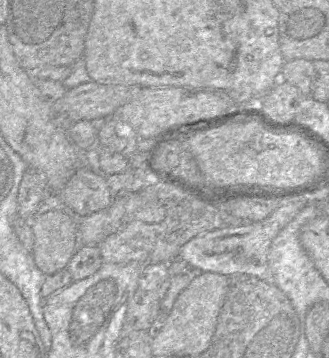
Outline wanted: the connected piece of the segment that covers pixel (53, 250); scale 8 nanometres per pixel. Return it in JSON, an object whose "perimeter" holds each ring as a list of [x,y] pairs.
{"perimeter":[[[49,211],[34,215],[30,226],[36,266],[45,275],[66,268],[80,247],[80,233],[75,221],[62,211]]]}

